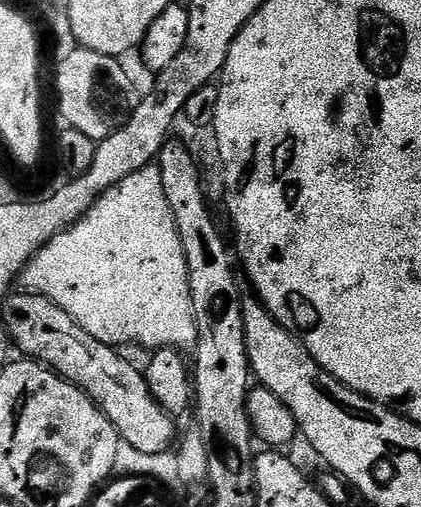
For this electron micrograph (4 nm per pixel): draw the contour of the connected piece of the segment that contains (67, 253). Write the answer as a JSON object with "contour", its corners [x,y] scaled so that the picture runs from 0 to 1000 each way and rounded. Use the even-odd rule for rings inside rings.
{"contour":[[[373,327],[325,335],[325,343],[306,343],[297,359],[278,359],[181,442],[138,458],[55,527],[50,560],[64,566],[57,570],[140,600],[145,611],[154,611],[202,659],[221,659],[230,675],[266,682],[330,677],[347,690],[454,690],[473,673],[439,501],[411,414],[401,414],[401,398],[392,398],[392,367],[382,367],[382,335]]]}

